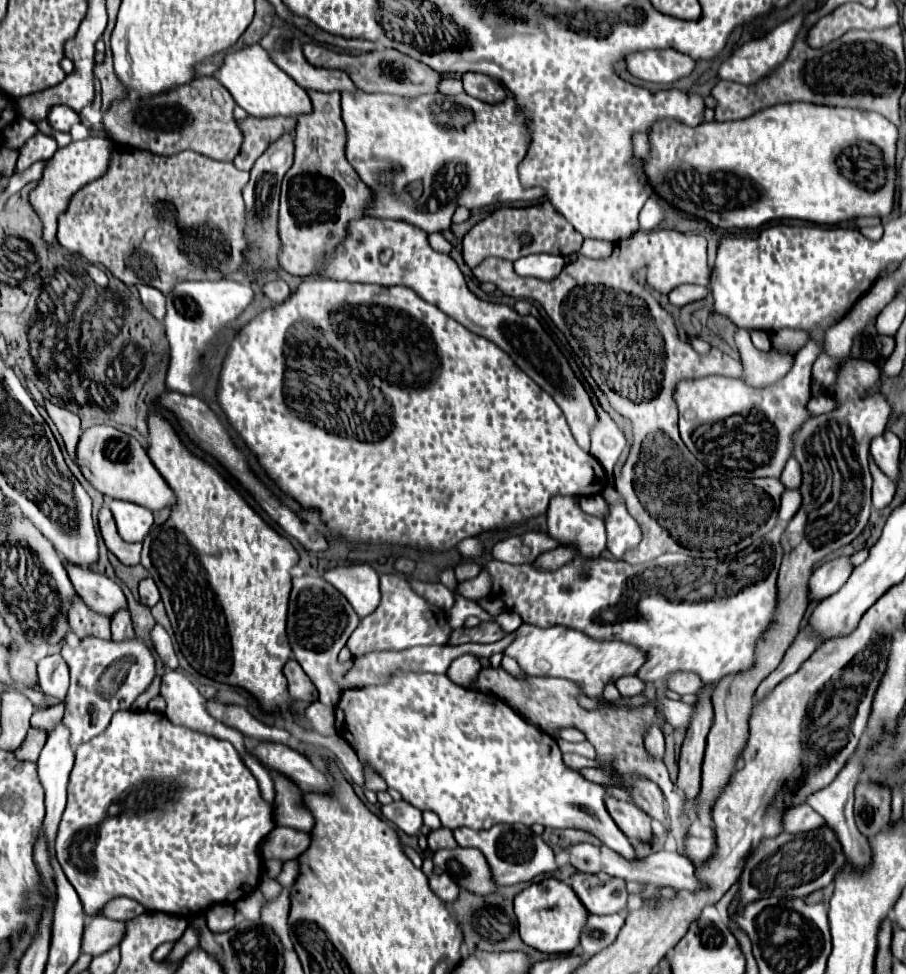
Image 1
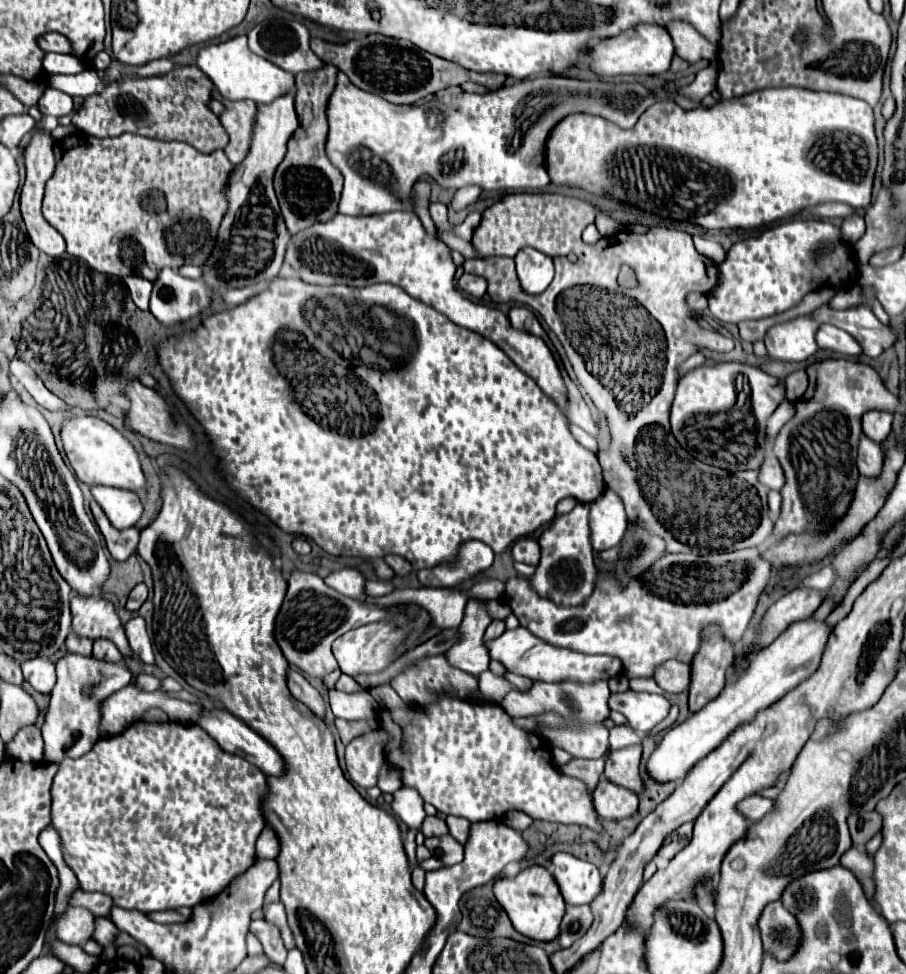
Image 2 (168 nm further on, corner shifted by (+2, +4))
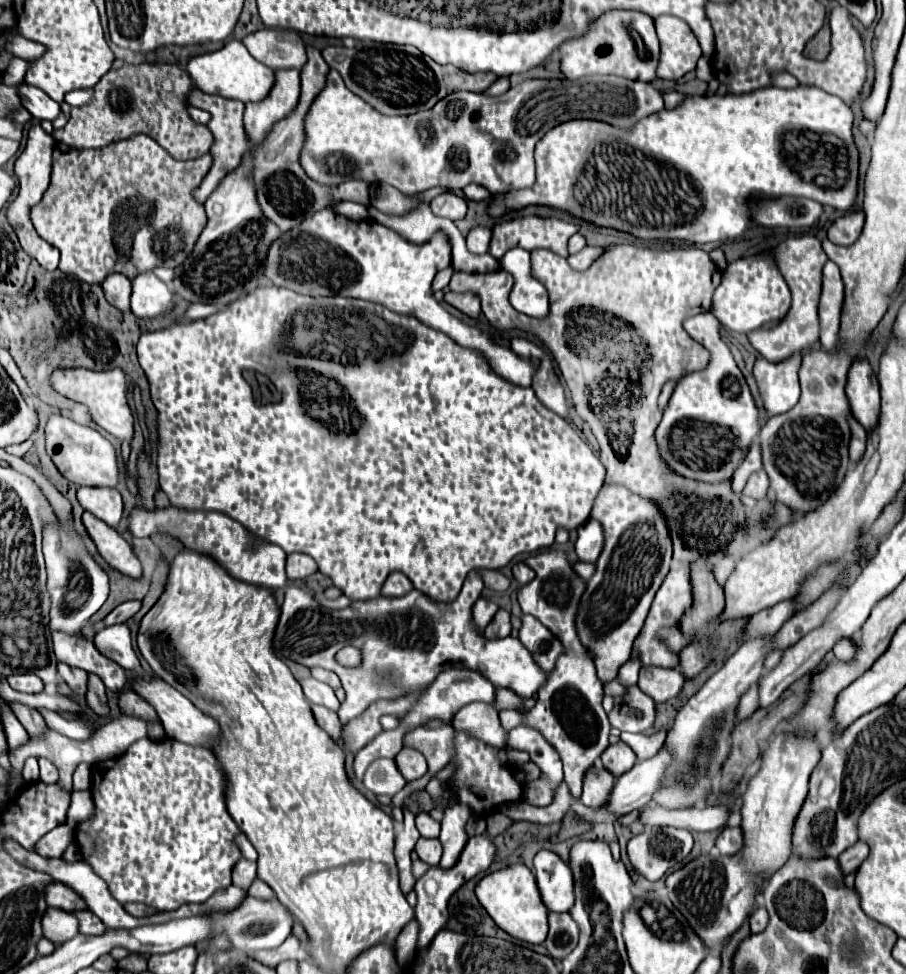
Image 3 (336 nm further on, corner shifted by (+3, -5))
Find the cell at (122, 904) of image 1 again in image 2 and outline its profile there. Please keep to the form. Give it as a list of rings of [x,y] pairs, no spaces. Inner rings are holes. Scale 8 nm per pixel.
[[[79,889],[79,895],[75,895],[75,899],[71,899],[71,903],[75,907],[85,907],[89,909],[95,917],[109,917],[111,915],[111,907],[113,907],[113,899],[111,895],[103,895],[103,893],[85,893]]]

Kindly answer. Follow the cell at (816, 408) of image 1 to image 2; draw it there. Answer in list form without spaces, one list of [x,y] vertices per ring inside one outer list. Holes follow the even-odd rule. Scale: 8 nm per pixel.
[[[785,399],[768,419],[765,435],[768,438],[775,438],[781,427],[794,416],[794,413],[794,403]]]

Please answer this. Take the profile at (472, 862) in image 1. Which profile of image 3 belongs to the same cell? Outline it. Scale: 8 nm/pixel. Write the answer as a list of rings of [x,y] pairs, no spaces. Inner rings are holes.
[[[420,838],[414,846],[418,858],[430,866],[436,866],[442,856],[442,844],[438,838]]]

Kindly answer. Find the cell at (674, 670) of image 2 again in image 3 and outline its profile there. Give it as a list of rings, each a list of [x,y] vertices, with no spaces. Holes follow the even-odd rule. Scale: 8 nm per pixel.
[[[642,666],[638,674],[638,688],[654,702],[666,702],[674,698],[684,684],[684,676],[678,668]]]

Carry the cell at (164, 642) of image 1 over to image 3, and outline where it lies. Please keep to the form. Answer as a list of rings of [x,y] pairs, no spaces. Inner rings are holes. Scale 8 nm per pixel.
[[[116,624],[110,628],[102,628],[94,636],[94,646],[102,656],[116,662],[124,670],[136,670],[140,668],[138,656],[134,648],[130,646],[130,630],[126,624]]]

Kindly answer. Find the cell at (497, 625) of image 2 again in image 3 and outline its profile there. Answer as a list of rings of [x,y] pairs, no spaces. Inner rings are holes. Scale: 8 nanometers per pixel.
[[[498,610],[492,622],[484,628],[486,638],[506,638],[510,636],[510,614],[506,610]]]

